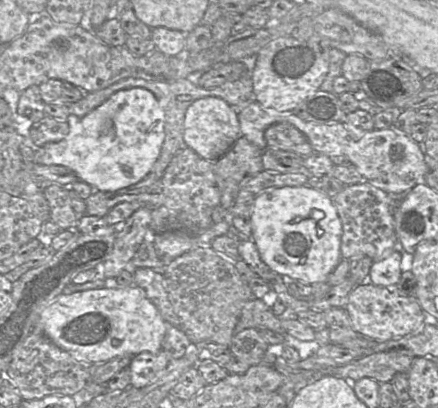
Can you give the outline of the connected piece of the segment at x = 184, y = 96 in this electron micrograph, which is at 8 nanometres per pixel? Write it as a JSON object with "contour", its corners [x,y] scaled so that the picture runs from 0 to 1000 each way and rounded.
{"contour":[[[568,140],[548,152],[562,162],[559,186],[541,199],[516,201],[498,213],[463,216],[427,191],[402,196],[288,191],[240,218],[196,228],[183,248],[160,257],[160,279],[187,289],[226,262],[267,223],[313,213],[345,223],[374,272],[377,341],[365,380],[340,426],[317,449],[263,471],[212,466],[196,490],[196,525],[221,532],[240,532],[258,507],[281,495],[326,500],[345,517],[342,564],[347,571],[326,593],[338,596],[338,630],[320,635],[311,620],[299,640],[301,662],[338,654],[358,669],[374,672],[377,645],[356,620],[352,574],[386,566],[425,569],[450,578],[454,598],[482,598],[491,583],[525,569],[525,527],[523,534],[495,549],[486,549],[484,539],[486,520],[505,498],[505,468],[489,424],[491,395],[457,385],[425,355],[420,346],[420,294],[432,260],[443,248],[461,240],[505,240],[534,265],[559,260],[580,245],[573,179],[582,162],[582,145]]]}

